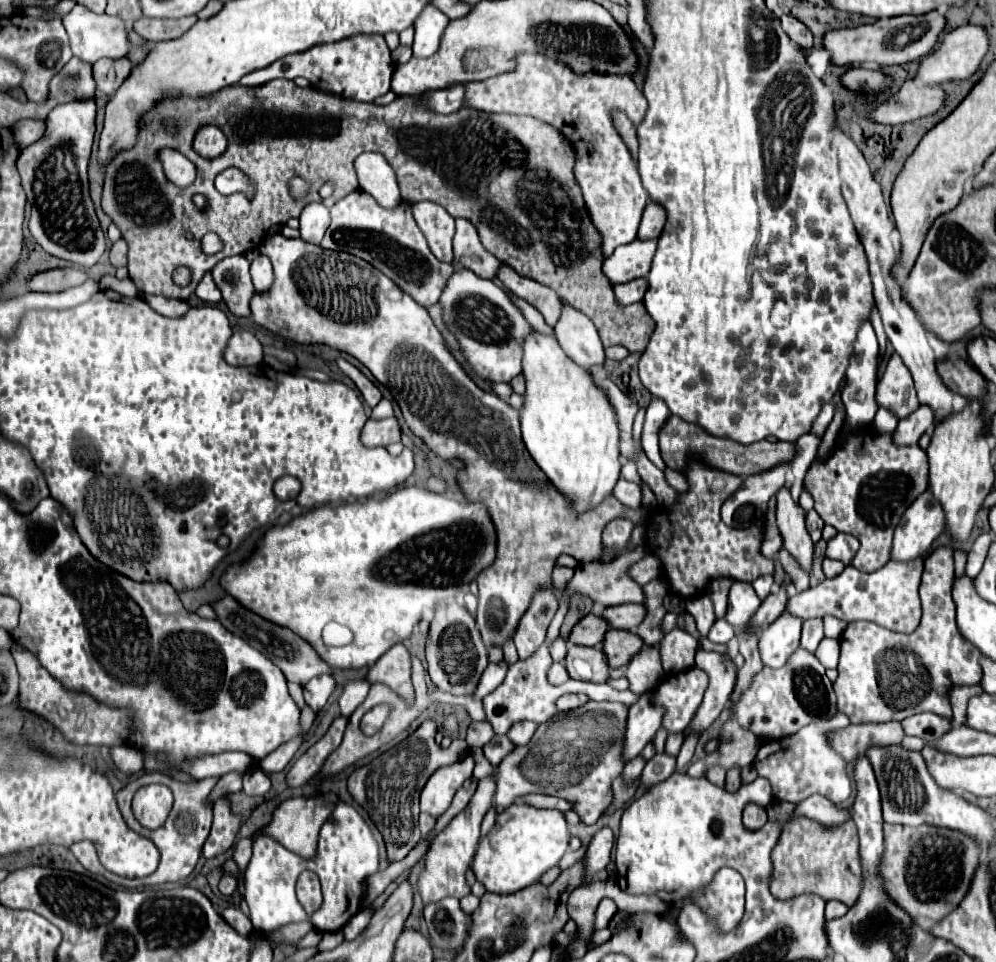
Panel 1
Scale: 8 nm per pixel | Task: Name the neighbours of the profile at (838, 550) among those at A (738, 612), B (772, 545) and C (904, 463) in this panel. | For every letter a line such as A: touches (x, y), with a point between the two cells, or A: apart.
A: apart
B: apart
C: touches (856, 538)

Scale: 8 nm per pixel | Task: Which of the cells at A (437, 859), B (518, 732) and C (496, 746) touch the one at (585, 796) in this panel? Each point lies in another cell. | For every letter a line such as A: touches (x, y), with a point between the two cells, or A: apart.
A: touches (495, 788)
B: touches (530, 739)
C: touches (504, 757)

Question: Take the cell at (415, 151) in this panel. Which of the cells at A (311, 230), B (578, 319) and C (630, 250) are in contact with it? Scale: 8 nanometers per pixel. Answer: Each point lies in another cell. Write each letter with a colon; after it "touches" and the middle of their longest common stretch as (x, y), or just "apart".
A: touches (313, 202)
B: touches (588, 318)
C: touches (604, 273)

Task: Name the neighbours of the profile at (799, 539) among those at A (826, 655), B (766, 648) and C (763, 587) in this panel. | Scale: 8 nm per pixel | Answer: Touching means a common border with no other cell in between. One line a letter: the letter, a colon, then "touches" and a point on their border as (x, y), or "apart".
A: apart
B: apart
C: apart

